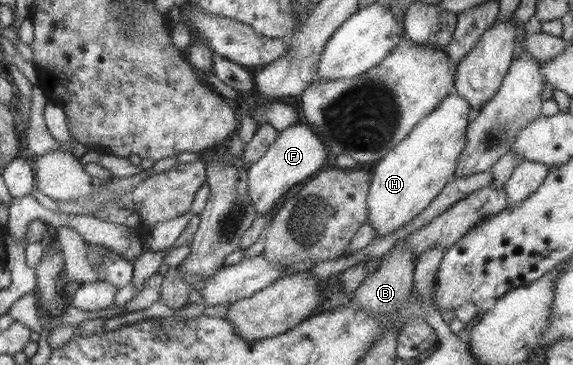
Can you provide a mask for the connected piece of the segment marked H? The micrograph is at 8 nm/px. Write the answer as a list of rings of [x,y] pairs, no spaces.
[[[449,93],[432,112],[417,121],[407,137],[377,161],[371,172],[367,196],[367,222],[373,226],[376,237],[412,221],[412,217],[425,209],[453,177],[457,158],[465,148],[465,132],[472,111],[464,97]]]

